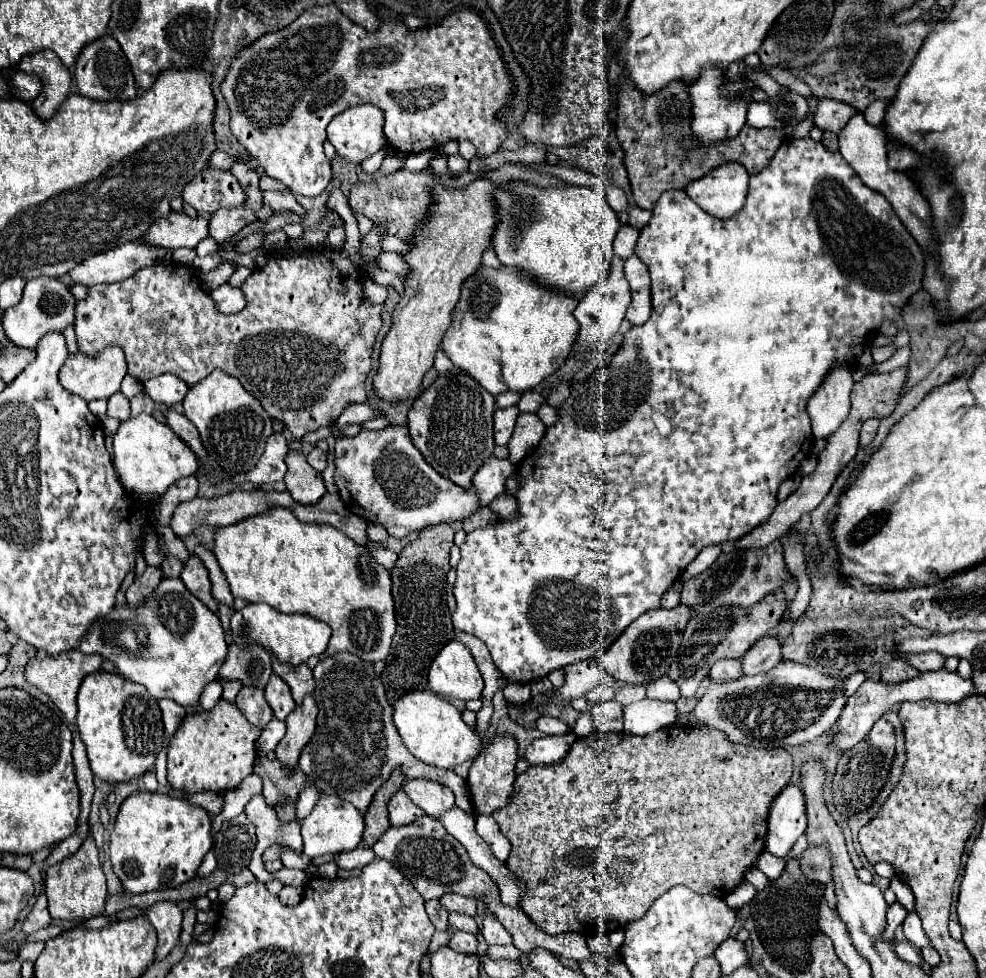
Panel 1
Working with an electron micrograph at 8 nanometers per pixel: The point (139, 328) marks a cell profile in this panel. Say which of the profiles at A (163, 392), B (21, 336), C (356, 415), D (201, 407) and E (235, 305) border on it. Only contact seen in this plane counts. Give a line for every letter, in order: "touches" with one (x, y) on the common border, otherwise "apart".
A: touches (169, 372)
B: touches (75, 313)
C: touches (349, 406)
D: touches (241, 384)
E: touches (231, 313)

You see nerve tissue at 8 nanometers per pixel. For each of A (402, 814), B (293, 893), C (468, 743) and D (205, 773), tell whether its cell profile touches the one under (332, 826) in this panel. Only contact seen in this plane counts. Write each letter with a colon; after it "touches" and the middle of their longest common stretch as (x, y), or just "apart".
A: apart
B: apart
C: apart
D: apart

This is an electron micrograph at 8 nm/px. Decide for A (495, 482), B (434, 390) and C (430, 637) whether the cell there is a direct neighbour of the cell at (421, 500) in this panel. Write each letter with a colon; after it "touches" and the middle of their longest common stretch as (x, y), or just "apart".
A: touches (476, 496)
B: touches (430, 465)
C: touches (434, 524)

